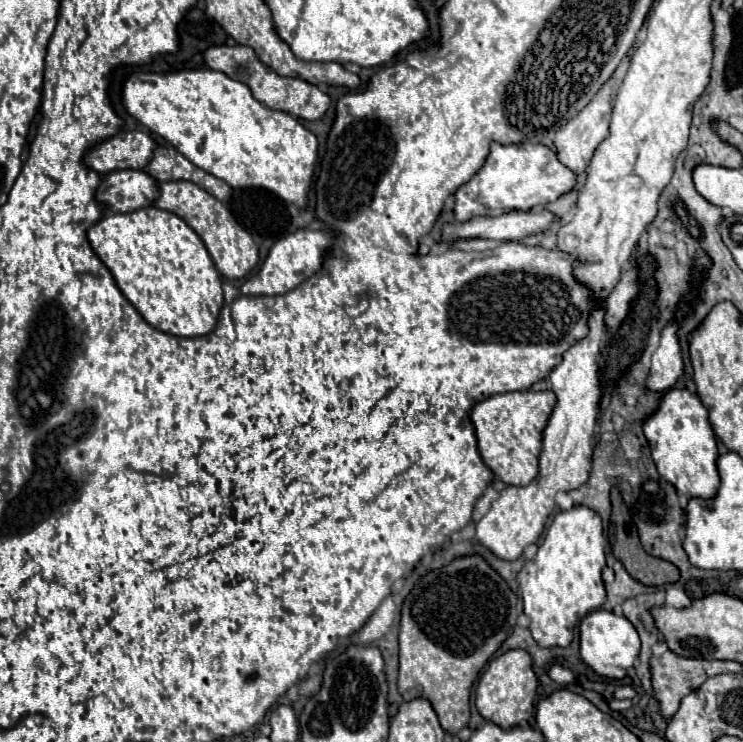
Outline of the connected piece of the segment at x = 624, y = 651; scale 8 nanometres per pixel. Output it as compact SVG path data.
M597 609L591 611L583 621L581 621L581 657L583 661L601 677L609 679L623 679L627 675L627 669L631 669L637 661L639 655L639 635L635 627L631 625L629 619L619 617L611 611Z

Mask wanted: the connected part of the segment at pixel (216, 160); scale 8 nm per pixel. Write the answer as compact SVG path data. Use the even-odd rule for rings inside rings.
M185 69L177 73L133 73L123 89L125 109L141 121L149 131L167 139L191 163L215 173L235 189L267 189L285 203L295 203L299 209L307 207L307 195L315 173L319 141L295 117L285 111L273 111L259 103L245 83L239 83L225 73L211 69Z

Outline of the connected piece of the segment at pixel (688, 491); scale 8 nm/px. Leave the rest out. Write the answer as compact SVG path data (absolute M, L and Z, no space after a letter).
M669 389L659 411L643 423L643 431L651 447L651 457L665 481L675 485L675 489L687 499L715 497L719 489L717 439L707 419L707 409L697 395L687 389Z

